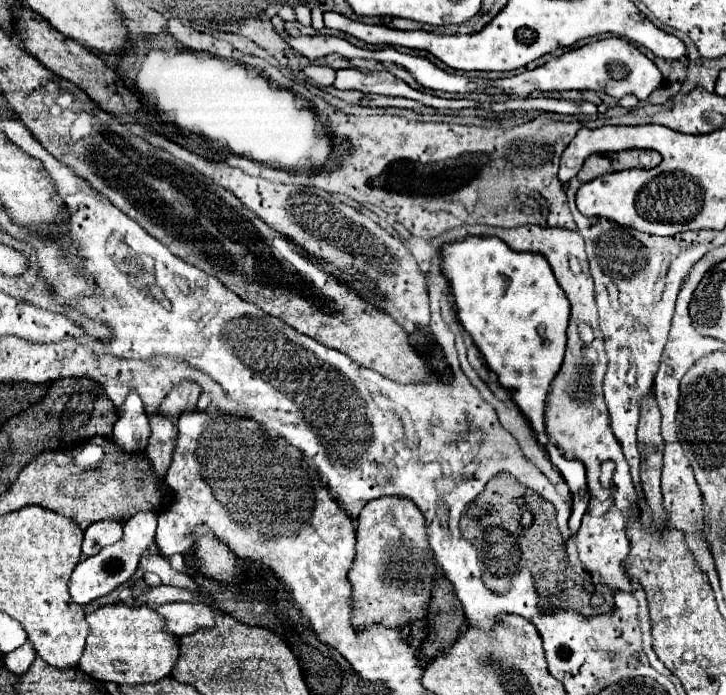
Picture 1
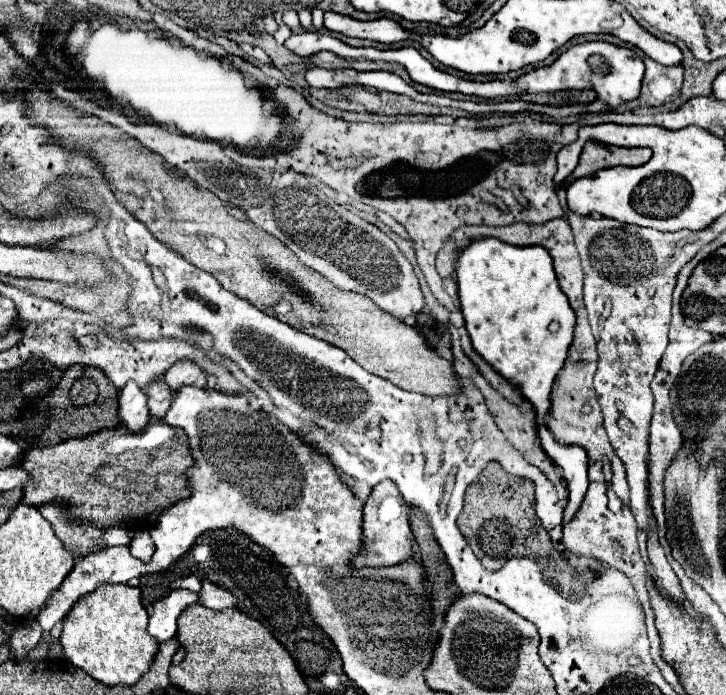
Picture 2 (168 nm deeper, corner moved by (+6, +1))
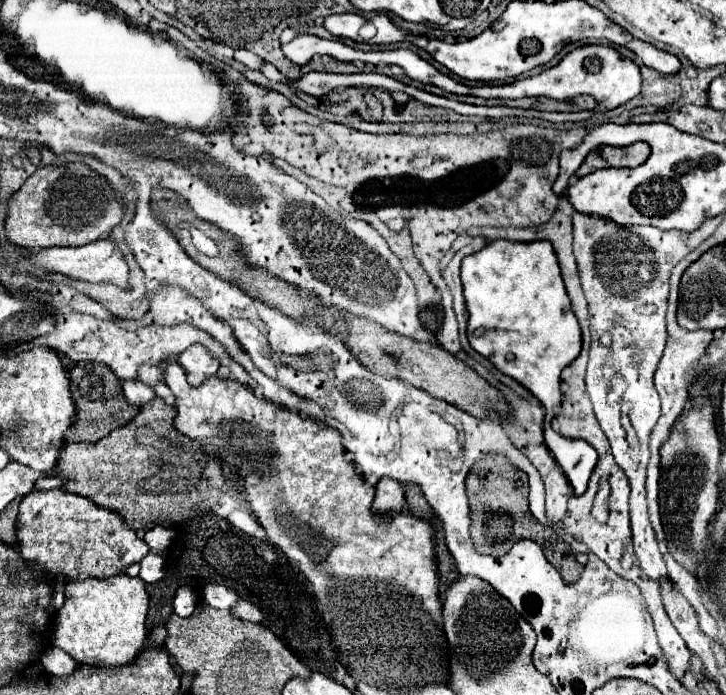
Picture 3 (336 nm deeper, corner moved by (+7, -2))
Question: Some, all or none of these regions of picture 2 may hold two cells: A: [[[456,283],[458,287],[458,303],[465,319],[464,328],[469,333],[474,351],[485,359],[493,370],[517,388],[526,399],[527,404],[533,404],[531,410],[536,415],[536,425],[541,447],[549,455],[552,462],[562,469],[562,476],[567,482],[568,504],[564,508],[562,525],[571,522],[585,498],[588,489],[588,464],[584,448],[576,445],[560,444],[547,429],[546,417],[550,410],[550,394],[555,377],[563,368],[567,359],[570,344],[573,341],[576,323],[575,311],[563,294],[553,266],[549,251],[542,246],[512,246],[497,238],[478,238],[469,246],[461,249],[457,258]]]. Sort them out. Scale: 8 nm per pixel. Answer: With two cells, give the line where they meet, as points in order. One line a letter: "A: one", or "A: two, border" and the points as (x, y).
A: one

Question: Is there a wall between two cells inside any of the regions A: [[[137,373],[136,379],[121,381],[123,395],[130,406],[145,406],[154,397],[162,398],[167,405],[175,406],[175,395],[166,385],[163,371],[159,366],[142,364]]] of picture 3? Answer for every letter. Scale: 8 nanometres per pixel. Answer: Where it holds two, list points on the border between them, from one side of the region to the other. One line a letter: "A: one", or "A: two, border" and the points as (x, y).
A: two, border (137, 378), (140, 378), (148, 385), (157, 396)

